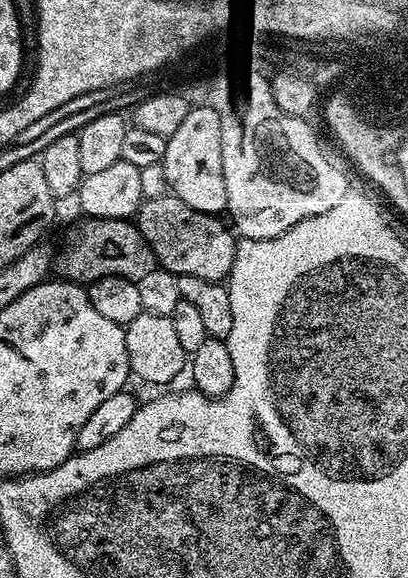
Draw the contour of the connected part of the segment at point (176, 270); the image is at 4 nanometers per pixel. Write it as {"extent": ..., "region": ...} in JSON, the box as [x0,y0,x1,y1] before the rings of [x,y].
{"extent":[137,198,236,282],"region":[[[148,198],[139,208],[137,225],[141,236],[155,254],[156,263],[163,266],[171,276],[201,276],[205,280],[223,282],[233,268],[236,235],[232,227],[222,217],[202,214],[179,198]]]}

